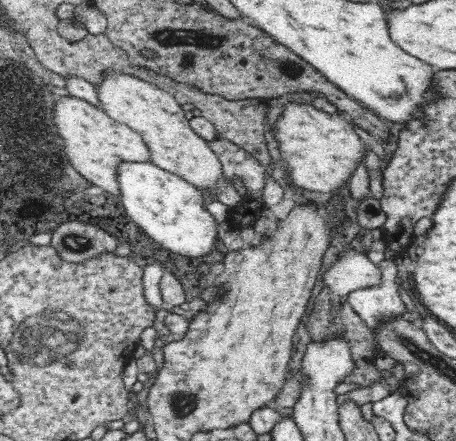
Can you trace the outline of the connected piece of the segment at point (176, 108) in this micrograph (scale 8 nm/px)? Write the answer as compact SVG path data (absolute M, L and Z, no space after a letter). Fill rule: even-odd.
M110 68L103 70L99 81L93 87L99 104L107 115L122 124L127 124L142 137L144 145L150 151L150 161L155 166L182 177L198 190L203 191L210 187L218 193L218 201L227 204L231 210L243 204L244 198L233 185L224 181L222 164L208 147L208 142L199 138L190 129L189 115L182 110L172 93L166 92L152 81Z

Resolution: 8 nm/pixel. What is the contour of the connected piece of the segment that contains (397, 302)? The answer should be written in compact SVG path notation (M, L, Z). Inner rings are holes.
M384 260L378 267L382 271L380 283L362 290L354 290L347 298L347 303L371 330L376 341L378 328L382 328L388 322L404 318L404 314L408 312L408 308L398 295L396 264Z

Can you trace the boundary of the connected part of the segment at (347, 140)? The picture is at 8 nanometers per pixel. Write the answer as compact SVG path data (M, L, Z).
M288 101L275 118L272 129L282 170L289 182L297 188L326 195L336 192L345 180L349 182L366 147L353 127L354 123L343 113L329 113L309 103Z

